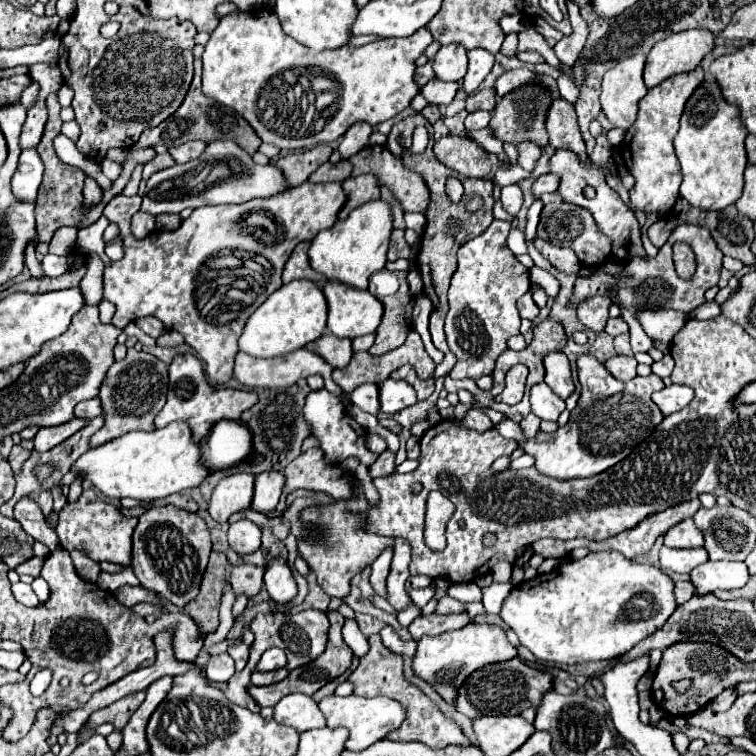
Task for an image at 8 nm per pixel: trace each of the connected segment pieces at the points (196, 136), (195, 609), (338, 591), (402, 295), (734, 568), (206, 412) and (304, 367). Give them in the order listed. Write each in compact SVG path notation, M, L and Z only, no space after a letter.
M195 57L195 77L193 83L189 87L189 93L185 97L185 101L181 103L181 107L173 113L173 117L165 119L161 125L153 127L153 129L145 129L139 137L139 141L135 143L135 147L155 147L155 145L165 145L167 149L183 145L187 141L205 141L205 143L213 143L213 141L235 141L241 149L245 149L249 155L255 155L255 151L261 145L261 139L257 137L257 133L253 131L253 127L233 109L223 107L219 103L215 103L213 99L205 97L201 93L201 57Z
M213 551L201 579L199 595L183 607L187 615L193 615L193 621L199 633L203 635L213 633L219 625L219 605L221 605L221 595L229 581L229 575L231 575L231 563L227 561L225 553Z
M323 505L303 509L301 525L309 531L309 537L299 539L299 555L307 561L309 569L317 575L317 583L331 597L345 597L349 593L349 581L353 575L361 573L371 561L375 561L387 547L393 547L393 539L361 533L357 529L357 517L349 517L349 509L341 509L341 505Z
M399 271L399 289L395 295L383 299L383 321L377 329L377 337L373 347L369 349L371 355L385 355L391 349L397 349L399 345L405 343L409 331L411 331L411 311L413 311L413 301L415 297L409 293L407 285L407 273Z
M707 561L691 571L695 593L711 593L715 589L741 589L749 581L743 561Z
M177 355L173 363L169 365L169 393L167 403L155 417L155 427L165 427L173 421L185 421L191 427L193 441L199 443L211 427L221 419L233 419L237 421L239 415L247 409L251 409L257 403L257 395L253 391L241 391L241 389L215 389L207 383L201 361L195 355Z
M297 349L297 351L293 351L293 353L285 355L285 357L273 357L273 359L255 359L255 357L249 357L249 355L245 355L245 353L237 353L233 377L235 377L241 385L251 387L251 389L255 389L255 387L263 387L263 389L283 389L283 387L289 387L289 385L297 383L299 379L305 379L305 377L309 377L309 375L319 373L319 375L325 379L325 389L329 389L331 393L337 393L337 397L339 397L345 405L349 405L349 399L345 397L343 389L331 381L331 371L333 371L333 367L325 365L325 361L321 361L315 353L311 353L311 351L307 351L307 349Z

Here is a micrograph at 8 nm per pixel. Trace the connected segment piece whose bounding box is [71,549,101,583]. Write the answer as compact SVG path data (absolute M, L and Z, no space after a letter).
M73 549L71 551L71 559L73 559L73 565L75 565L75 569L77 569L77 573L83 577L83 579L87 579L87 581L97 581L97 575L99 575L99 563L97 561L93 561L87 553L83 553L81 549Z

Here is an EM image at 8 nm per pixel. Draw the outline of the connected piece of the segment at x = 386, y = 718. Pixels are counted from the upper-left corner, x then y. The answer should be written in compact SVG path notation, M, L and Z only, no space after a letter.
M329 695L325 699L319 701L319 709L327 719L327 727L335 729L335 727L345 727L349 731L349 739L345 743L347 751L361 751L367 749L369 745L377 743L379 739L383 739L389 731L397 729L401 725L401 721L405 719L405 711L401 707L401 703L387 699L387 697L337 697L337 695Z

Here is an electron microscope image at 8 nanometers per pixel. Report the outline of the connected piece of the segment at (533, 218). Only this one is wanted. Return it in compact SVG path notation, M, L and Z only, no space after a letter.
M537 199L529 211L527 211L527 229L525 229L525 239L535 239L535 231L537 231L537 225L539 225L539 215L541 215L541 209L543 209L543 201Z

